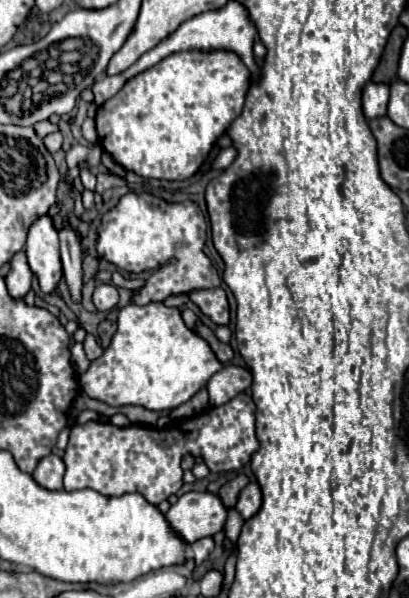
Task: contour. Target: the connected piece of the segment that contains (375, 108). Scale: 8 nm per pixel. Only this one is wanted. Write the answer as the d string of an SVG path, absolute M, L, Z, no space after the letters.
M369 83L363 91L363 113L367 119L377 119L387 115L387 101L389 101L389 85L385 83Z

